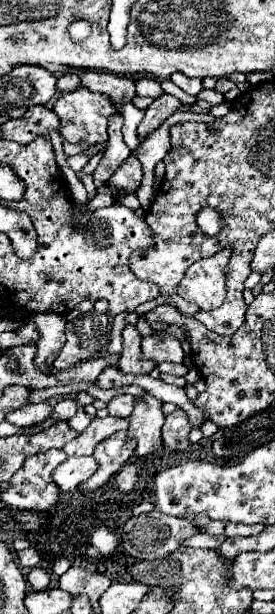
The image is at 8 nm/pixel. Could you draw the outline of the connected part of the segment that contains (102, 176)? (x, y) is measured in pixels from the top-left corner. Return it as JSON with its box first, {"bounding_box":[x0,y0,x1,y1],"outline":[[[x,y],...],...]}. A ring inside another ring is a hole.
{"bounding_box":[93,116,131,196],"outline":[[[111,116],[111,122],[109,122],[109,142],[107,142],[105,152],[103,152],[99,168],[93,172],[97,192],[101,192],[101,194],[111,194],[111,196],[119,194],[119,188],[109,186],[109,180],[119,170],[119,166],[131,156],[131,150],[123,142],[121,126],[123,126],[123,118],[121,116]]]}

